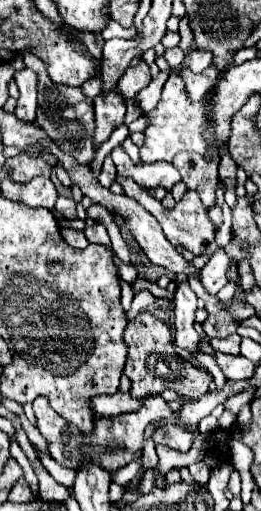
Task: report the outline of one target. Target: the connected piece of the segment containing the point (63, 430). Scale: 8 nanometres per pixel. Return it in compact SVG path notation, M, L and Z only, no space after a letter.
M42 396L36 398L32 406L34 406L34 414L36 414L36 426L48 444L48 452L60 466L78 470L78 468L82 468L84 462L90 462L90 464L102 466L110 474L124 468L126 464L130 464L132 460L136 460L142 454L142 440L144 440L142 434L150 422L174 416L174 412L168 408L168 404L162 396L146 396L142 400L140 410L128 412L122 416L114 416L114 418L98 416L95 420L94 430L90 434L82 434L82 432L78 432L78 428L74 428L66 420L62 420L62 416L58 416L50 408L46 398L42 398Z

